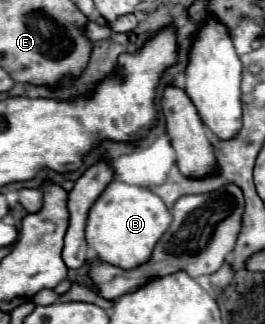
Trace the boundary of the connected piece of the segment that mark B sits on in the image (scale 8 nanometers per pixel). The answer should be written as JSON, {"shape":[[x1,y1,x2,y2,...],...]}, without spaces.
{"shape":[[114,179,102,191,102,195,96,199,88,213,86,241,88,247,92,247,104,263,116,265,120,269,134,269,150,261,154,245,164,235,170,221,172,221,170,211,166,209,162,199,154,195,150,189,126,185]]}

